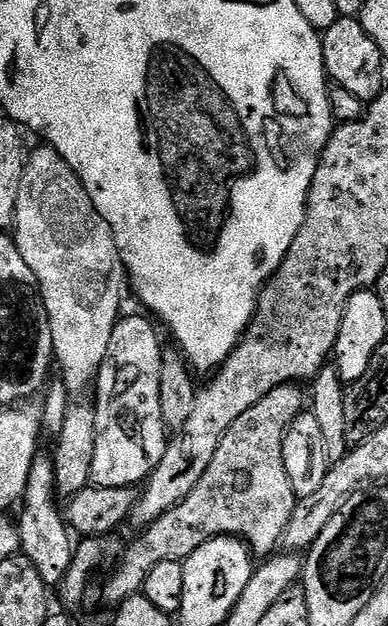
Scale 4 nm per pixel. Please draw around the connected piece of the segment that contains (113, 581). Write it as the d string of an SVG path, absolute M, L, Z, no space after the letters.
M299 385L279 386L267 396L262 396L254 408L246 408L234 424L222 436L218 444L218 452L214 452L214 460L210 468L206 468L206 476L198 480L198 488L184 502L180 502L170 512L166 512L152 526L143 531L141 538L136 538L124 550L120 563L112 570L108 578L108 598L112 604L119 604L132 594L143 591L146 576L162 560L183 562L202 544L215 538L239 538L257 559L264 560L281 549L286 524L290 524L290 516L294 516L294 508L298 501L294 488L290 484L290 476L286 476L286 464L282 460L282 444L284 434L290 424L302 413L306 406L306 394Z

